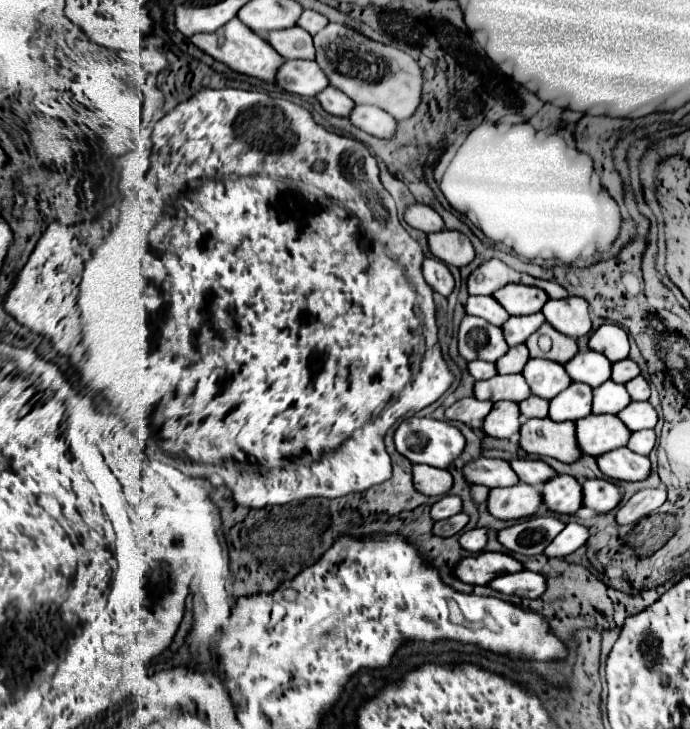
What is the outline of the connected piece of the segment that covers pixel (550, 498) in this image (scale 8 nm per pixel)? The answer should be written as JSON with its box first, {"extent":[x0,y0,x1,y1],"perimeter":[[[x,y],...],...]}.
{"extent":[542,476,582,514],"perimeter":[[[554,476],[544,484],[542,500],[552,512],[574,514],[582,506],[582,488],[572,476]]]}

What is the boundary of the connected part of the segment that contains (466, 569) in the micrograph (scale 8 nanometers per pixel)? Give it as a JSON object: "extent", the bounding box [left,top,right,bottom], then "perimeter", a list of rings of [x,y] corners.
{"extent":[452,552,522,584],"perimeter":[[[480,552],[478,556],[466,556],[452,568],[454,576],[466,584],[488,584],[496,576],[518,570],[522,570],[518,560],[502,552]]]}

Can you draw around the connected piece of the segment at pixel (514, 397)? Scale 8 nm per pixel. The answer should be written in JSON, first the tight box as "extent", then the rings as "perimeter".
{"extent":[474,374,530,402],"perimeter":[[[522,374],[492,376],[490,380],[474,382],[474,398],[476,400],[522,402],[528,396],[530,396],[530,388],[526,386],[526,380],[522,378]]]}

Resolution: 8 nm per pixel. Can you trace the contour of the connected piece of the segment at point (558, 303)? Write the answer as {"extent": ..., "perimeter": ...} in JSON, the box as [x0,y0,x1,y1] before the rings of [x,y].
{"extent":[542,296,592,338],"perimeter":[[[568,296],[562,300],[548,300],[542,308],[546,322],[550,322],[558,332],[580,338],[590,334],[592,324],[588,316],[588,302],[584,298]]]}

